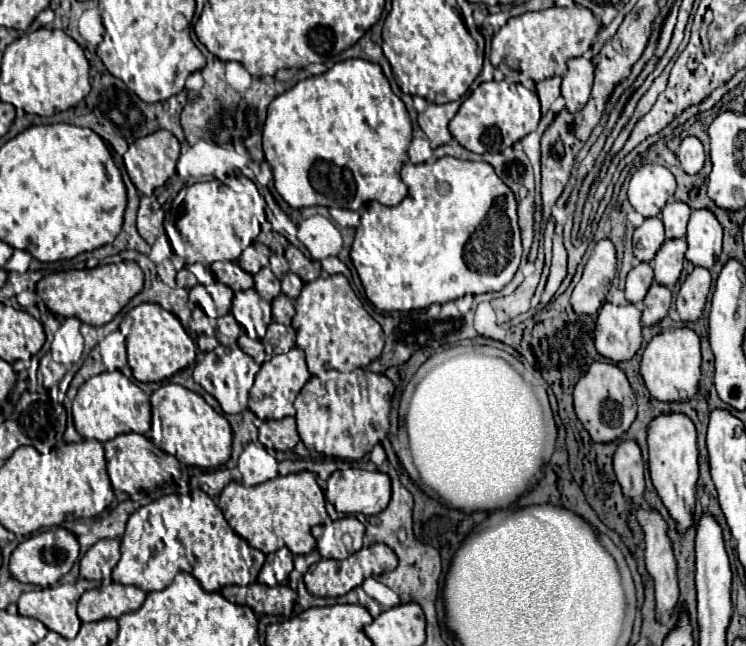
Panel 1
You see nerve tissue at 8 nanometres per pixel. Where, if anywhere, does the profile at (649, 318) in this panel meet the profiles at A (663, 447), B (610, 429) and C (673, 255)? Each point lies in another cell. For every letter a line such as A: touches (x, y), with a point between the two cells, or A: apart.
A: apart
B: apart
C: touches (662, 284)

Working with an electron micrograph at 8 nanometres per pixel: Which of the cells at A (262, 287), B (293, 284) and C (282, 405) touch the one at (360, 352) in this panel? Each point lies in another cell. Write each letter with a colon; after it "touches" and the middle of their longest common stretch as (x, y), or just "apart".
A: apart
B: touches (300, 292)
C: touches (305, 358)

